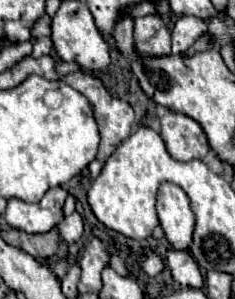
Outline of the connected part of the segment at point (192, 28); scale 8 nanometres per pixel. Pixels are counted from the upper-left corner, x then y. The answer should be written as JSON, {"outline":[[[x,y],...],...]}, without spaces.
{"outline":[[[180,16],[172,28],[172,54],[186,52],[206,30],[212,18]]]}

